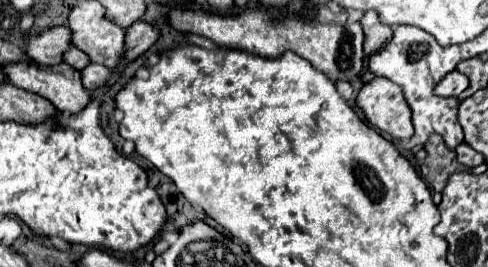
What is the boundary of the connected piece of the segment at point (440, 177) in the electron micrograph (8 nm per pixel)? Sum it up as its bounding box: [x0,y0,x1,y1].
[418,134,466,192]

